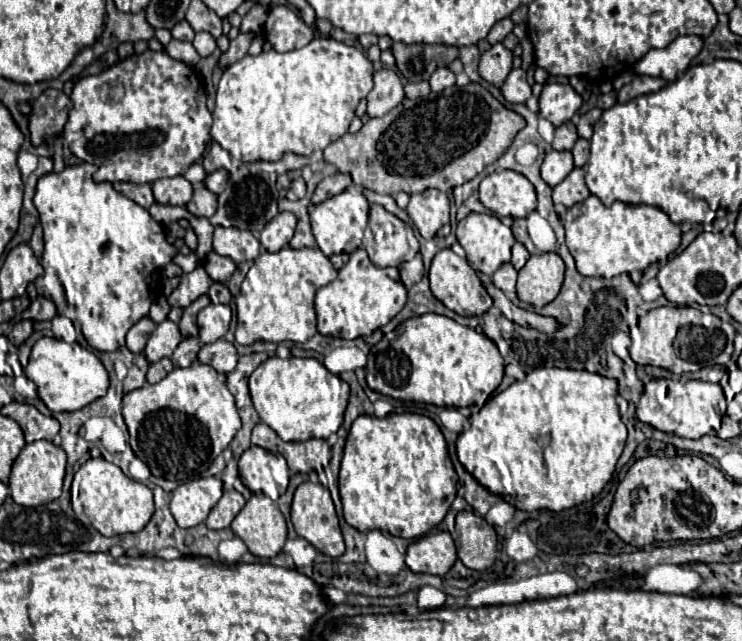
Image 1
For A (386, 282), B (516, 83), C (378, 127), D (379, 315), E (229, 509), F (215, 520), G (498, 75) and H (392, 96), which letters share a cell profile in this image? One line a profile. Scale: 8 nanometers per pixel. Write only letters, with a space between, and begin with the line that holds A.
A D
B
C
E F
G
H

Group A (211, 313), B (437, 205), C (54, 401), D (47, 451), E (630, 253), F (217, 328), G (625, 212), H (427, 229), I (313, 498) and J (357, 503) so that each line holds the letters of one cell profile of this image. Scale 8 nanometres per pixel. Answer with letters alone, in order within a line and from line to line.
A F
B H
C
D
E G
I
J

